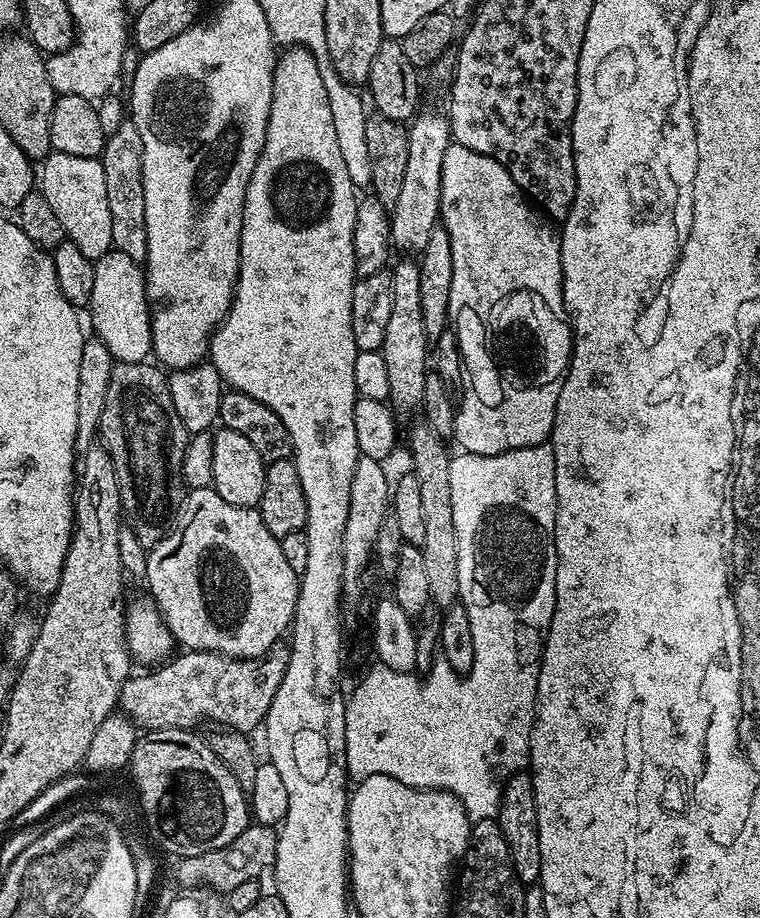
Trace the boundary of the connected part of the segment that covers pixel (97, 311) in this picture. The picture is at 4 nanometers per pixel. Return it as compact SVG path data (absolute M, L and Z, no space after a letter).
M116 249L96 260L94 266L94 287L88 307L93 333L107 346L117 363L143 363L152 352L151 308L145 294L143 267Z

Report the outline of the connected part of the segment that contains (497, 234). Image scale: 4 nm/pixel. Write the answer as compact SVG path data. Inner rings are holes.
M455 142L449 144L446 150L446 158L442 158L440 224L450 238L450 255L454 257L454 279L450 281L450 306L448 311L454 317L456 345L460 348L462 365L462 395L459 397L458 407L456 408L456 421L452 427L452 436L454 440L461 444L459 447L463 451L482 454L483 456L493 456L494 454L502 454L510 450L545 443L552 435L554 410L558 406L558 394L562 394L562 382L564 376L568 373L568 364L572 360L572 326L568 323L564 311L560 237L557 229L551 228L553 225L533 207L524 189L519 188L514 182L514 178L510 178L510 174L499 162L486 154L466 150L466 146Z

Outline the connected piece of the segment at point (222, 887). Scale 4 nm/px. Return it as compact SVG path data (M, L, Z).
M249 823L246 830L242 830L242 834L238 834L238 838L234 838L234 842L230 842L226 846L222 846L218 850L210 850L206 854L198 854L197 856L186 856L175 861L176 863L176 880L181 884L181 889L196 890L192 888L200 888L205 884L208 888L220 892L216 894L226 894L230 890L234 890L234 886L239 886L241 882L250 882L251 880L260 880L263 872L273 867L276 862L276 838L278 832L275 827L267 824Z

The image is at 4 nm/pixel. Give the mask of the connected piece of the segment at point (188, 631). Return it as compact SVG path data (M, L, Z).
M194 488L185 495L168 533L148 552L148 586L173 641L188 650L219 652L238 660L264 656L292 627L300 597L300 578L286 563L279 539L262 522L256 508L230 506L212 488Z

